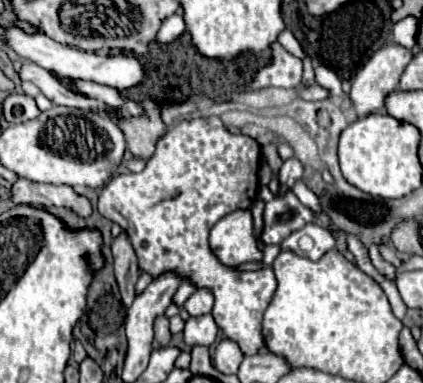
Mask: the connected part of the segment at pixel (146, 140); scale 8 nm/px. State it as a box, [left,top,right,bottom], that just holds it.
[118,100,166,158]

